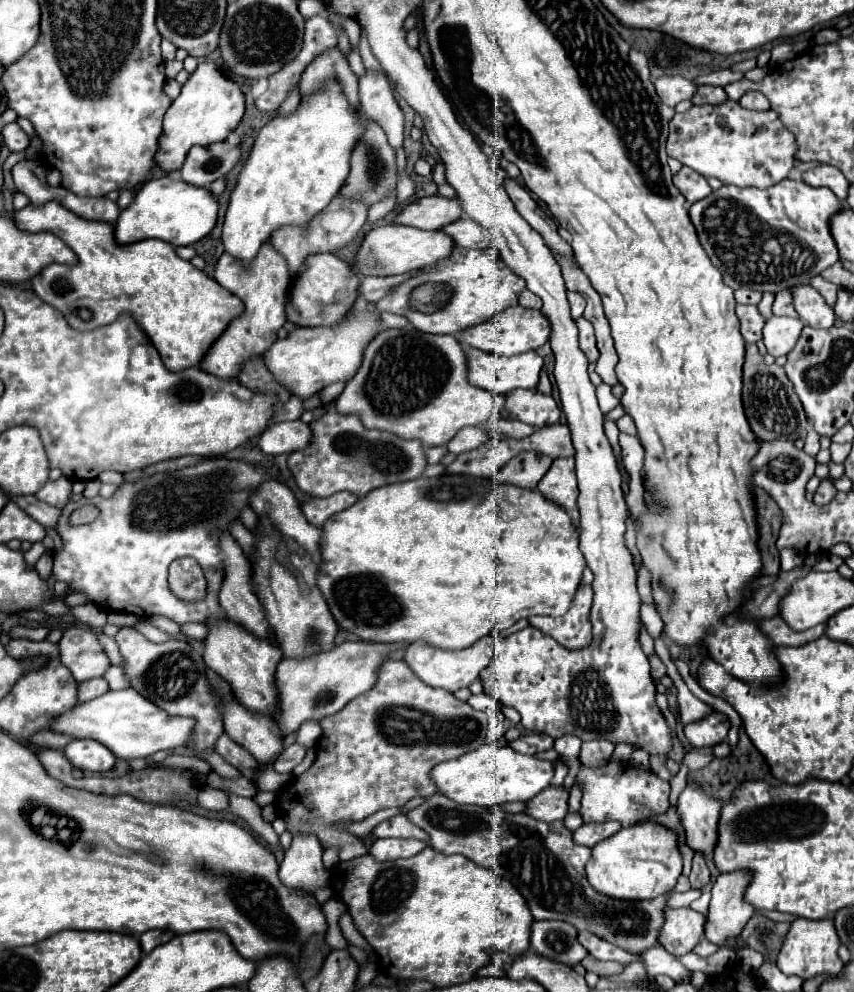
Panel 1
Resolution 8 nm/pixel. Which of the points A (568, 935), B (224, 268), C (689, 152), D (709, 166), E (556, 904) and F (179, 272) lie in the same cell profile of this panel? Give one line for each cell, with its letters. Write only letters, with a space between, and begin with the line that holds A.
A
B
C D
E
F

